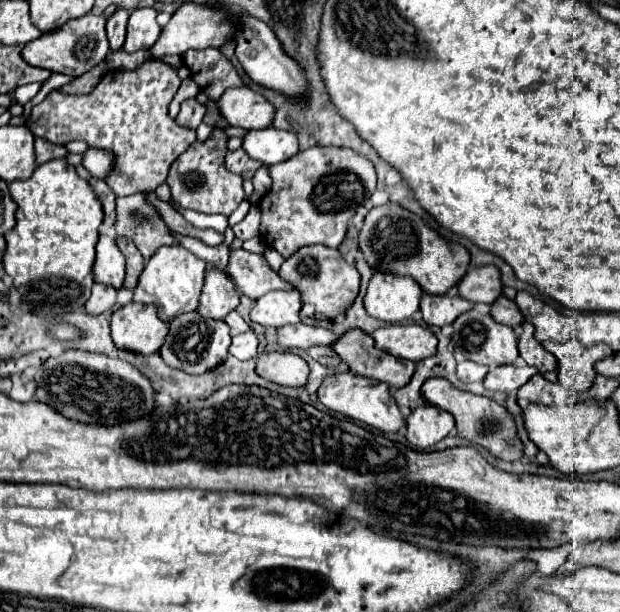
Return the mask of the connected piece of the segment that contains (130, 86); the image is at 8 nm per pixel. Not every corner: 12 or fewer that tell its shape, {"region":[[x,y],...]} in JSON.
{"region":[[151,59],[25,119],[115,153],[117,195],[155,191],[195,141],[167,113],[181,79]]}

